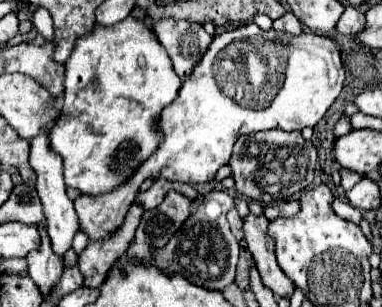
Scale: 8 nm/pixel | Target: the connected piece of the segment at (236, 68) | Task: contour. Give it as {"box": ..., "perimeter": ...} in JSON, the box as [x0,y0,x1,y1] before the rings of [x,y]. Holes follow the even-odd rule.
{"box":[75,23,345,241],"perimeter":[[[247,23],[235,27],[231,31],[223,31],[213,37],[209,49],[193,67],[191,75],[183,81],[179,97],[169,103],[159,117],[157,131],[163,133],[163,139],[155,153],[139,165],[139,169],[115,191],[101,193],[101,195],[79,195],[75,201],[75,209],[79,215],[79,223],[83,233],[89,235],[91,241],[103,239],[123,223],[139,185],[145,179],[167,179],[167,181],[185,181],[185,183],[207,183],[215,179],[219,167],[229,163],[231,149],[241,135],[265,131],[265,129],[281,129],[281,131],[301,131],[305,127],[315,127],[333,101],[339,97],[343,89],[345,71],[341,65],[341,51],[339,45],[331,37],[323,37],[317,33],[301,33],[301,35],[283,35],[283,31],[263,31],[255,23]],[[223,91],[241,91],[241,101],[235,103]]]}

